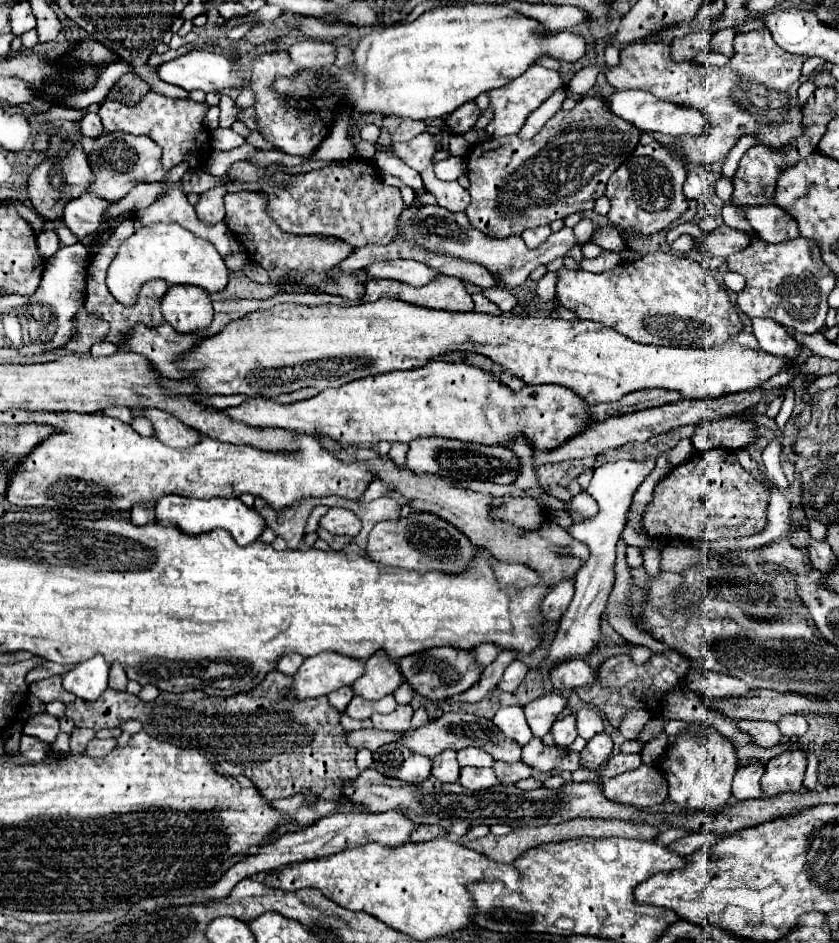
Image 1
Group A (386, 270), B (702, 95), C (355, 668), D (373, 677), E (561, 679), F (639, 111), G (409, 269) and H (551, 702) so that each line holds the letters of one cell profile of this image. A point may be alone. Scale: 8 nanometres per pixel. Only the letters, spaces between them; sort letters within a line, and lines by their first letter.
A G
B
C
D
E
F
H

